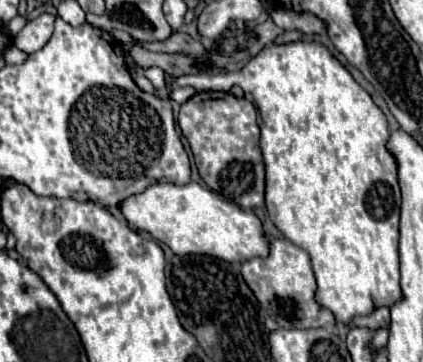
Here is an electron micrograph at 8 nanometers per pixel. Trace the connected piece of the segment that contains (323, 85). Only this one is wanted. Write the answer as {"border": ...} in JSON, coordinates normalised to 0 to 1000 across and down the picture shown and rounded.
{"border":[[[749,116],[636,127],[565,199],[428,210],[409,227],[418,238],[452,238],[466,254],[539,254],[560,232],[612,304],[631,591],[678,663],[735,707],[749,773],[745,829],[759,851],[783,856],[797,890],[825,895],[839,873],[868,873],[901,845],[924,851],[953,823],[939,696],[948,525],[939,508],[939,448],[910,403],[920,387],[915,331],[877,265],[768,127]]]}

